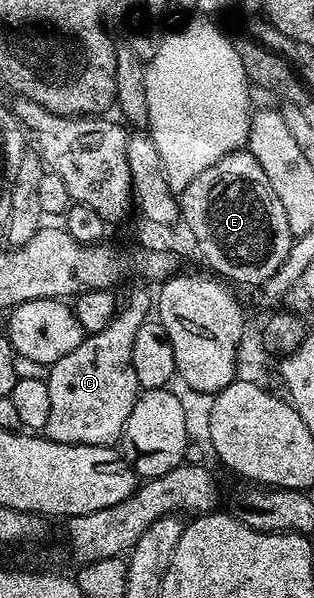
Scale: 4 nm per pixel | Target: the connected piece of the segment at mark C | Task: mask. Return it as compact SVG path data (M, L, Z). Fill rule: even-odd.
M138 289L130 297L127 309L119 308L114 318L100 332L83 336L80 347L55 365L49 366L49 372L44 380L48 387L48 396L52 402L52 412L48 415L44 433L56 443L69 445L109 445L113 446L119 440L128 423L128 415L132 415L132 407L139 395L136 371L132 371L132 342L136 340L136 331L148 320L148 312L152 309L152 297L144 290Z

